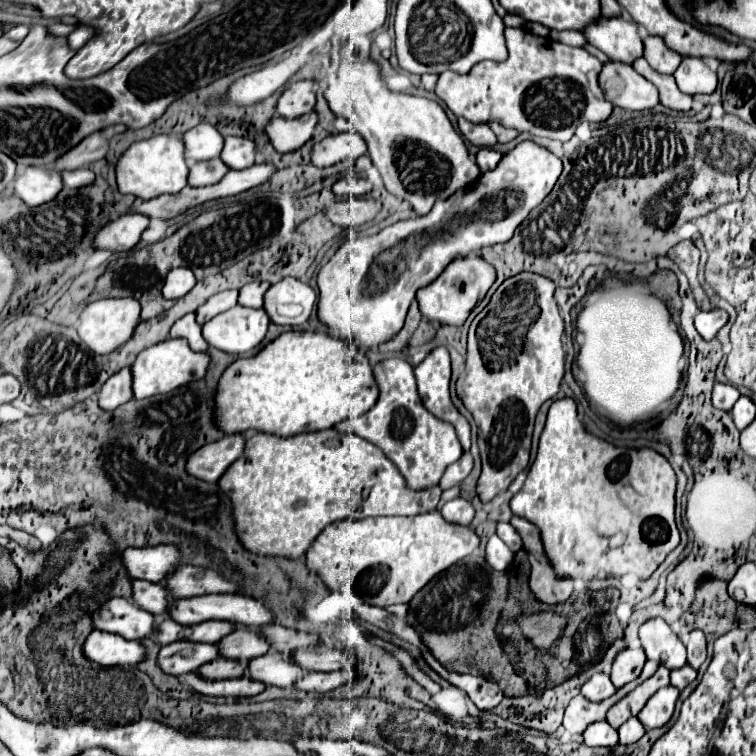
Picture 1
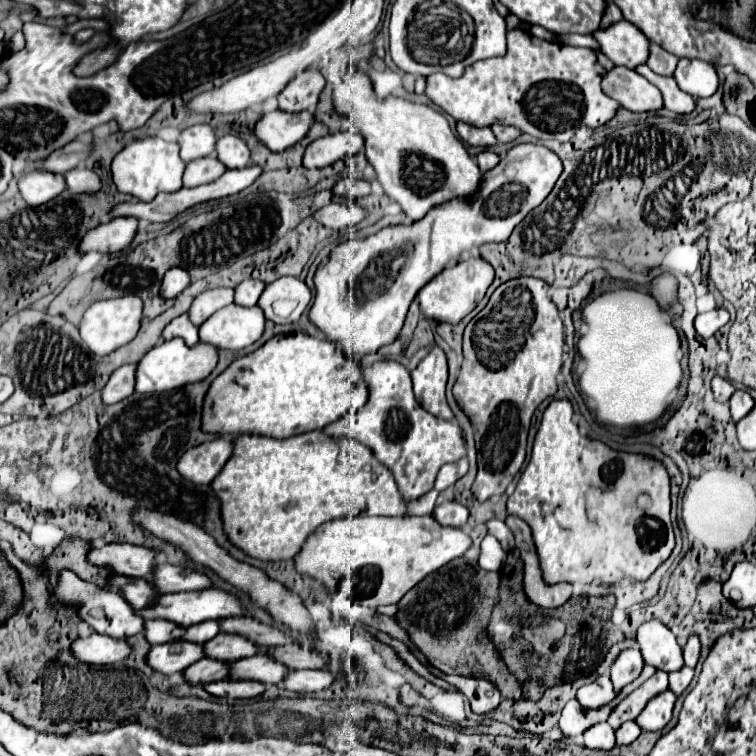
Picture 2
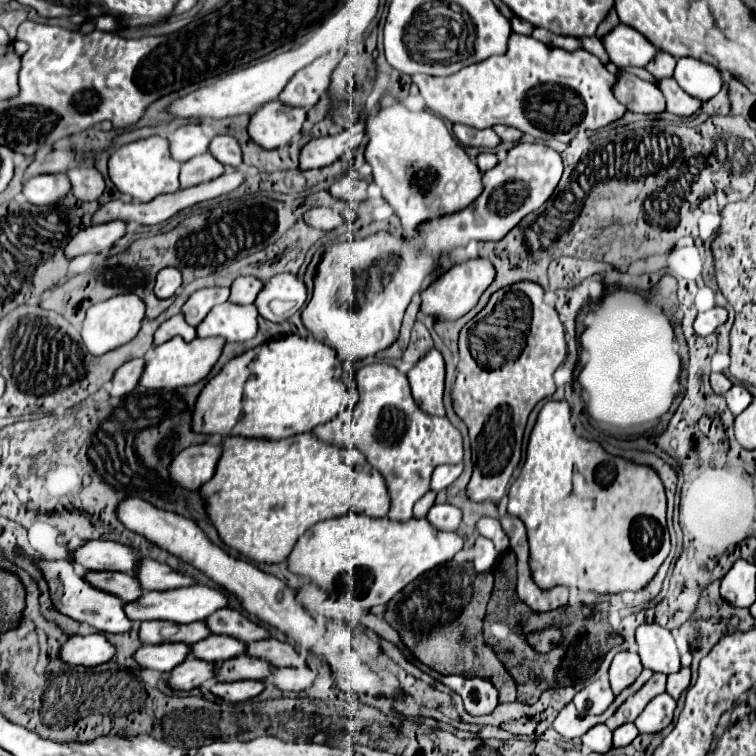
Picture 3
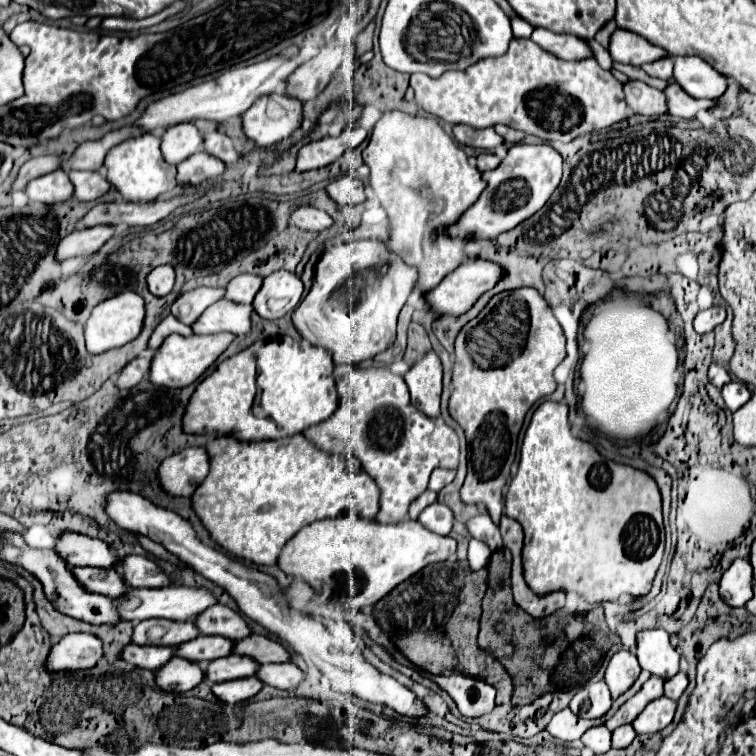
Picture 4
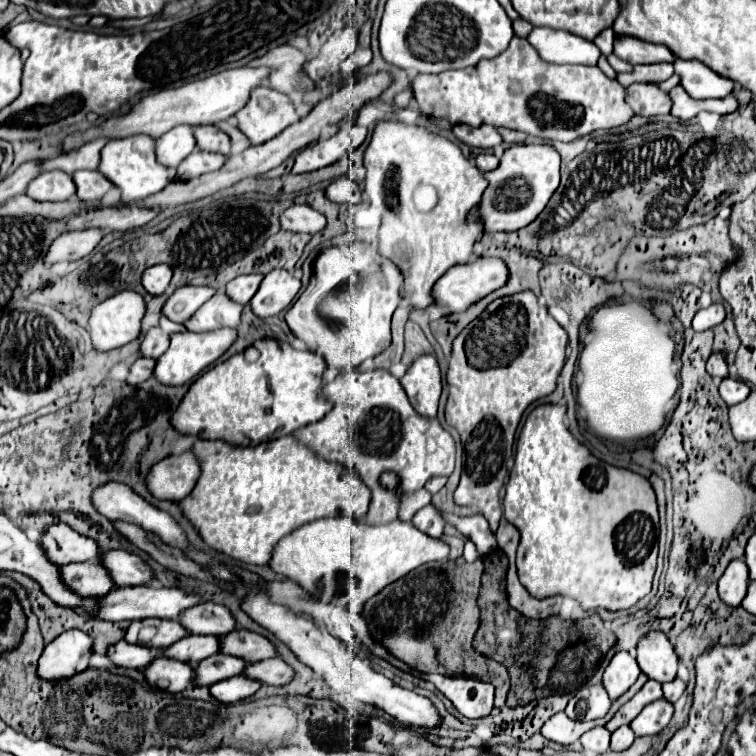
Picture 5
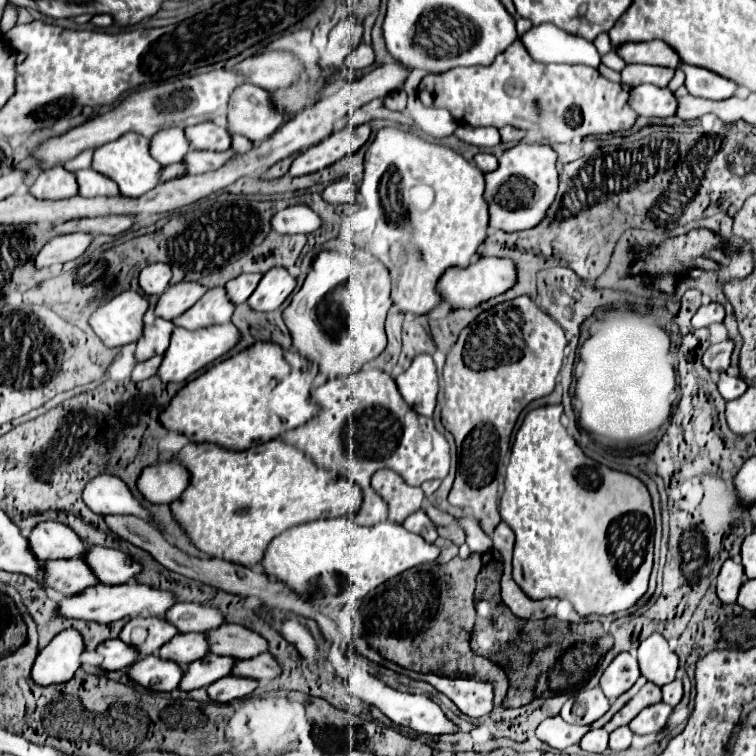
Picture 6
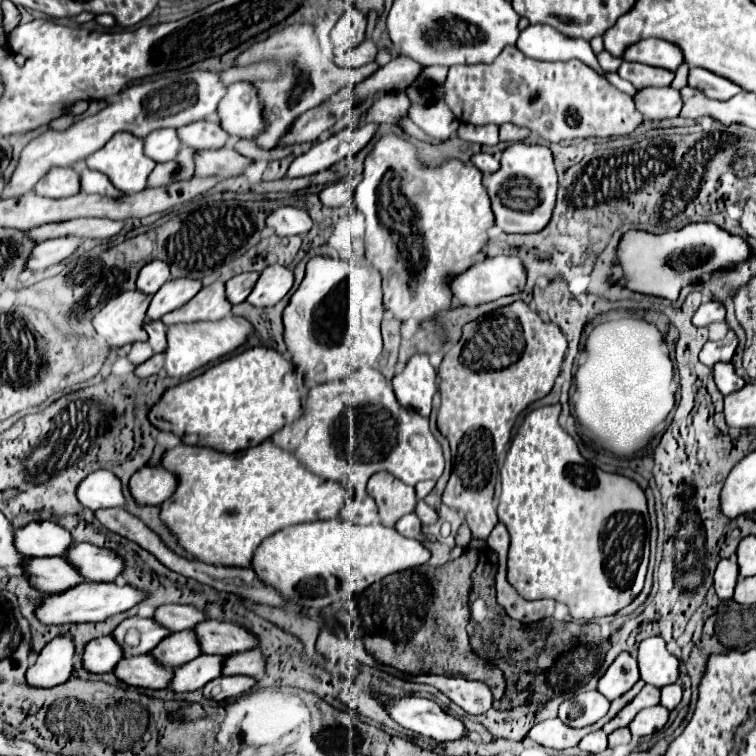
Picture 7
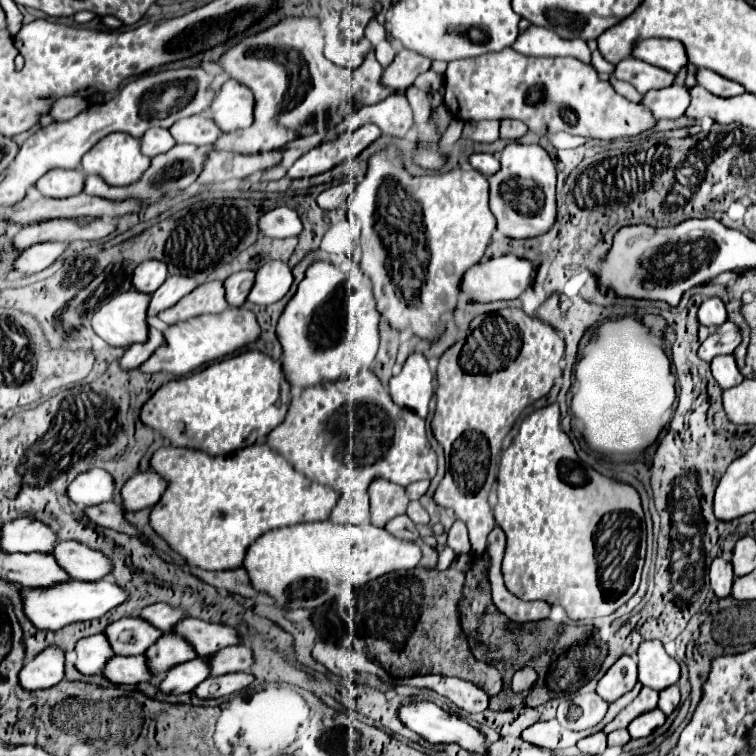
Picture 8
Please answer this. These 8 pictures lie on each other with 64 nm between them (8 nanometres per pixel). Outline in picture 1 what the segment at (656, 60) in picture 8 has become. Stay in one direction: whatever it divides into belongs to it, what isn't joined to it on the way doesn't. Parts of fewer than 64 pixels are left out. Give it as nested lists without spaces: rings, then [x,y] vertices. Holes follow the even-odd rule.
[[[600,18],[592,26],[588,24],[584,36],[614,62],[632,64],[644,54],[638,24],[628,18]]]

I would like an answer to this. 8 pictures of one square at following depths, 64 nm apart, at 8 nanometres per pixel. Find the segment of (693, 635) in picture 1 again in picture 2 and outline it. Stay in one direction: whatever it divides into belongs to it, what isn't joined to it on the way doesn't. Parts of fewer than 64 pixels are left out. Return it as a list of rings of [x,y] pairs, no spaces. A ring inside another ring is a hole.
[[[690,636],[688,644],[684,648],[684,666],[694,668],[696,662],[698,662],[698,656],[700,656],[700,642],[698,642],[696,636]]]

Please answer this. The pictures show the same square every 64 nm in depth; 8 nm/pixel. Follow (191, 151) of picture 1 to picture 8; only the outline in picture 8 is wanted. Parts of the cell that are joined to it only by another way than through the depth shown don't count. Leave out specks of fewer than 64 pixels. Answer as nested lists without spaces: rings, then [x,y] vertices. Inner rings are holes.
[[[148,128],[148,132],[144,132],[144,136],[140,138],[140,146],[144,156],[154,158],[158,154],[168,152],[176,142],[172,140],[172,134],[164,128]]]

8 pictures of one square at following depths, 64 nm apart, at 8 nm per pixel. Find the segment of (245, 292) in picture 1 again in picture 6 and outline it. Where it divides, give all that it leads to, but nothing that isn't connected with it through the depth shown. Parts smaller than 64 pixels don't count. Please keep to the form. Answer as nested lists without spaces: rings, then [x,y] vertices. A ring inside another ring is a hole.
[[[240,274],[238,278],[230,280],[230,282],[226,284],[228,298],[230,298],[234,304],[246,302],[248,296],[256,290],[260,278],[262,278],[262,274]]]

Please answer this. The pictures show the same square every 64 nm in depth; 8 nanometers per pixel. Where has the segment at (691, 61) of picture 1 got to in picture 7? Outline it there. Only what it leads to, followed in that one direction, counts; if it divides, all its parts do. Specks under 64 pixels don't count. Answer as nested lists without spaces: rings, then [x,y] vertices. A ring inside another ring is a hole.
[[[692,68],[688,76],[688,86],[700,88],[706,96],[712,96],[714,100],[728,100],[736,96],[742,88],[710,70],[704,68]]]

